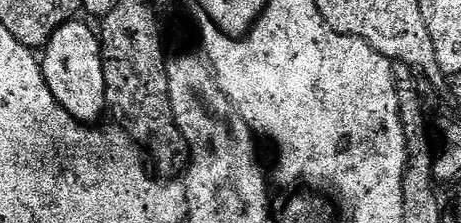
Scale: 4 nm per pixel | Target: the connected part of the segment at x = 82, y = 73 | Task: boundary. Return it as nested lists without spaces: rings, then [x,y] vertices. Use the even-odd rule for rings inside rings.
[[[67,21],[57,29],[55,36],[51,36],[51,40],[43,47],[39,61],[47,88],[51,88],[51,96],[55,96],[59,105],[77,122],[93,124],[107,110],[101,39],[94,27],[92,30],[87,23],[77,21]]]

